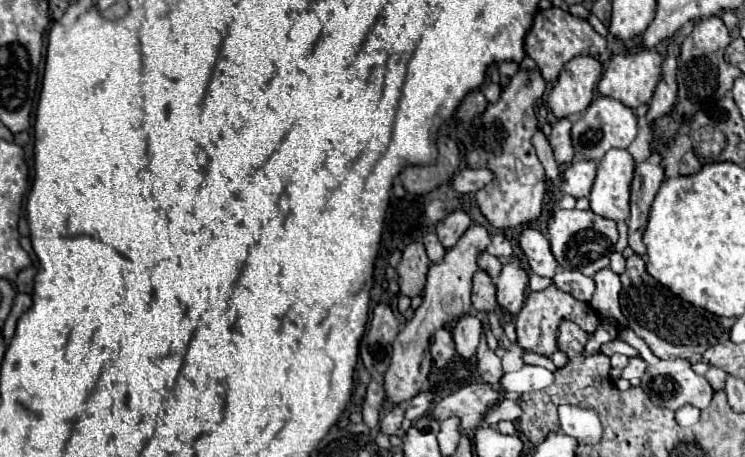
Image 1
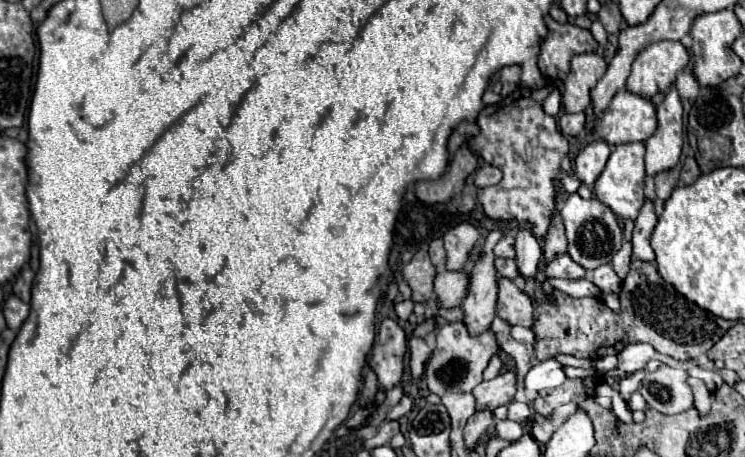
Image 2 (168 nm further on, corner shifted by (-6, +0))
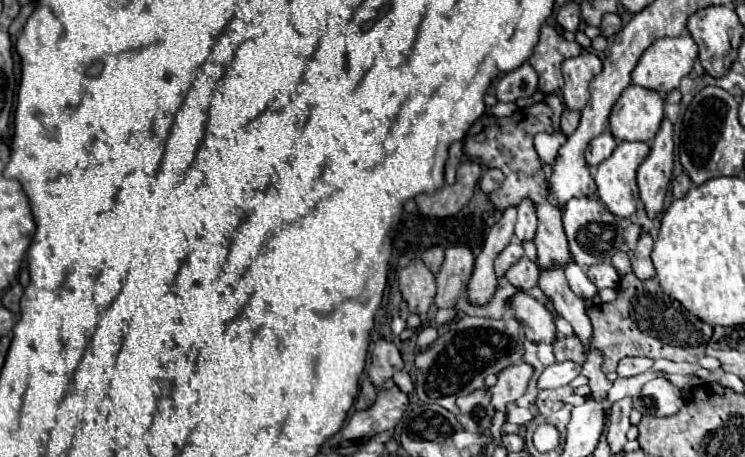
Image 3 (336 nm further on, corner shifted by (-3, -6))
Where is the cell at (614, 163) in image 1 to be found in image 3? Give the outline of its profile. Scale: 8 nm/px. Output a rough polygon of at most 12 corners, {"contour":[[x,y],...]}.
{"contour":[[621,141],[595,167],[599,197],[615,217],[639,201],[643,141]]}

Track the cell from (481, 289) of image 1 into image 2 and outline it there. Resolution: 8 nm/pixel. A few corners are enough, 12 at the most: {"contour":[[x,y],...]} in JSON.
{"contour":[[500,277],[496,315],[510,325],[532,325],[532,301]]}

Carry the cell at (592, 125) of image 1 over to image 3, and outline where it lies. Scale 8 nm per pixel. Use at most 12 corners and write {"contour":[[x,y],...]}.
{"contour":[[629,85],[613,107],[609,131],[619,141],[649,143],[665,99]]}

